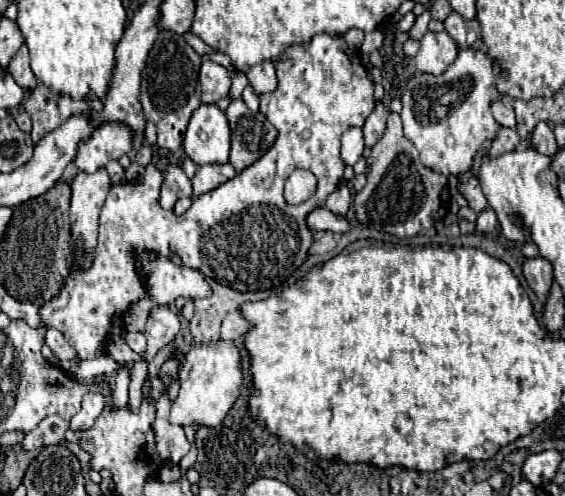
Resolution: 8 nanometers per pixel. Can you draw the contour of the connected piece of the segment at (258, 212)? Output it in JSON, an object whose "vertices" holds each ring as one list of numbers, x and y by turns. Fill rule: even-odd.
{"vertices":[[318,34,304,46,290,46,286,50,286,58,276,62,276,74,278,88,260,96,260,112,278,130,274,146,270,146,258,162,250,164,222,186,194,198,192,206,182,216,176,216,172,210,162,210,158,198,164,174,154,164,146,166,142,182,124,182,110,188,100,212,100,236,92,266,84,272,70,272,60,296,40,306,42,322,60,330,78,352,80,360,100,356,104,352,112,314,126,312,130,304,144,298,144,286,134,268,130,250,154,250,162,256,178,254,184,266,200,270,206,278,222,282,222,286,230,286,238,292,270,290,280,286,296,268,304,264,312,246,312,230,306,226,306,214,318,206,324,206,326,198,338,188,344,172,344,162,340,158,340,136,354,126,364,126,364,120,374,110,374,84,360,62,358,50,350,48,342,36,330,34],[296,168,308,168,318,178,318,190,310,200,290,206,284,200,284,182]]}

